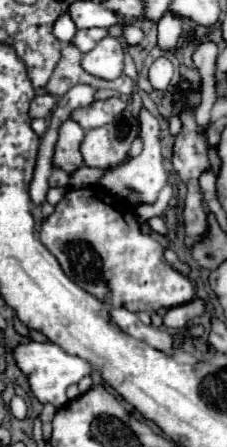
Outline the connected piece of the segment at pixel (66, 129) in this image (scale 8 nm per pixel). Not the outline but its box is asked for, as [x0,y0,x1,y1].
[53,120,85,174]

